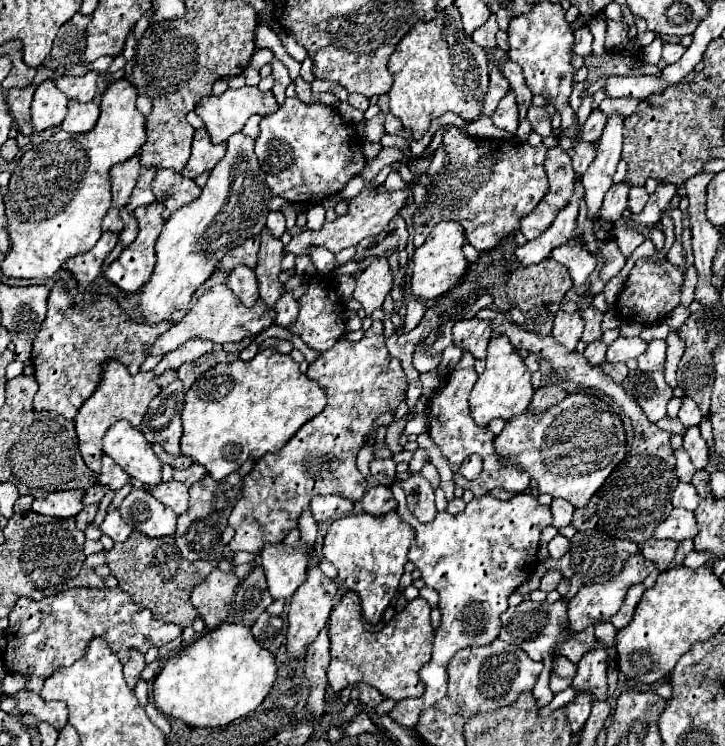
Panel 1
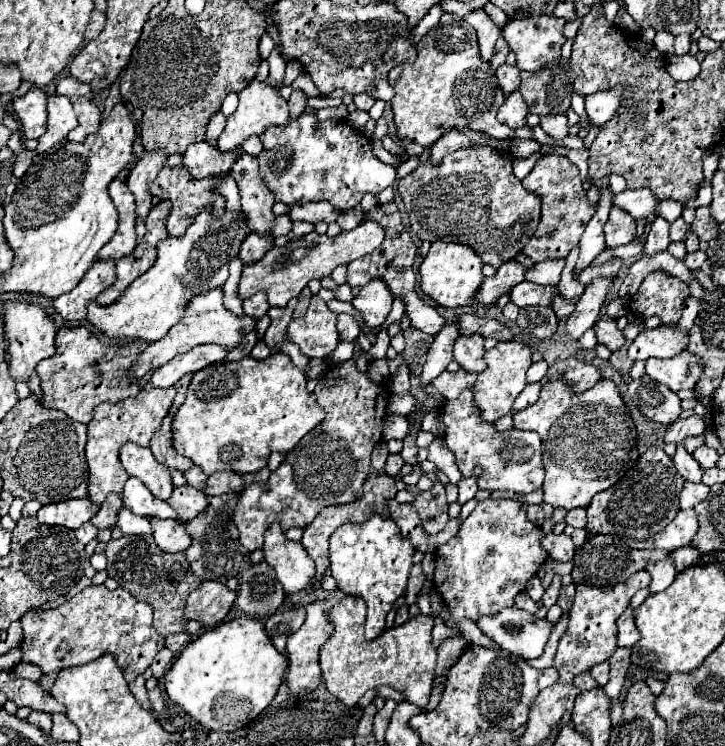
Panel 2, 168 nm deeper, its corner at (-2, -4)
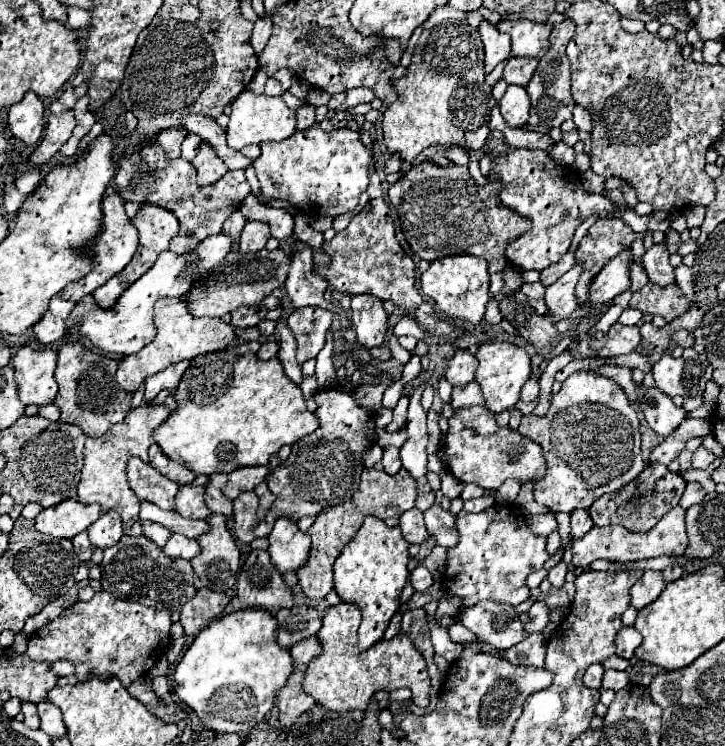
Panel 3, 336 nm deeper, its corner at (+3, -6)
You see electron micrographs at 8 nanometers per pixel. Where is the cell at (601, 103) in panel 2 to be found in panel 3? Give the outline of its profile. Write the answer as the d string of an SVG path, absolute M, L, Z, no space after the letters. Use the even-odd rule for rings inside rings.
M576 105L576 107L574 107L574 117L572 117L572 121L574 121L576 129L588 131L588 133L592 131L592 113L590 113L586 107Z

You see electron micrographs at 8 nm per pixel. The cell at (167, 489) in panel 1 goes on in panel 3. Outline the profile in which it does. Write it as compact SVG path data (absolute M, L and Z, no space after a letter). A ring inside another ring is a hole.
M184 485L174 497L174 511L186 519L206 519L212 511L204 503L204 487Z

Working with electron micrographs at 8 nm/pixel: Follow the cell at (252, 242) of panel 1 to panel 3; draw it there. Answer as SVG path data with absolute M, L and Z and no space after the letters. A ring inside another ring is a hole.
M250 221L242 229L240 235L240 251L250 253L250 251L260 251L266 247L266 241L270 239L270 229L266 223L260 221Z

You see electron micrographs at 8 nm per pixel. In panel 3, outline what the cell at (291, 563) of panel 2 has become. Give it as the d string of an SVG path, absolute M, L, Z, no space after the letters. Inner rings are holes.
M282 517L276 519L272 533L268 535L268 541L270 561L280 575L286 575L288 571L298 571L308 563L310 539L306 533L298 531L296 523Z

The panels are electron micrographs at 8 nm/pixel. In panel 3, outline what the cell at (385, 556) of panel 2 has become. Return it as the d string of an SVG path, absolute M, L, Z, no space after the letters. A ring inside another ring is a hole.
M366 517L364 525L340 551L334 561L334 591L342 601L356 603L362 609L362 623L358 629L358 647L366 651L382 639L392 615L400 607L400 593L408 581L408 543L398 527L388 527L382 519Z

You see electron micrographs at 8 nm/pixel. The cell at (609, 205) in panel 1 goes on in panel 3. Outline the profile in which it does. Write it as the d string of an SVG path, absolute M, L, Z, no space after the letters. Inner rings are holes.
M598 219L580 241L576 251L576 261L582 263L584 271L576 285L578 303L588 299L588 283L592 277L618 253L630 249L636 233L622 219Z

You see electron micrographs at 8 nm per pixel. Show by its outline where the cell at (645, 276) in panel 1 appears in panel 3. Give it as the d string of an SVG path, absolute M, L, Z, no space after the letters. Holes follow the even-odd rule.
M648 281L642 289L634 291L630 299L630 307L642 313L650 313L650 315L662 315L668 323L672 323L676 317L688 311L690 303L684 299L676 283L660 287Z

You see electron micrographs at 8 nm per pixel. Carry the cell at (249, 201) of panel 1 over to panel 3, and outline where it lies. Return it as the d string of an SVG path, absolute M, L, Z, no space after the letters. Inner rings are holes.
M222 235L206 237L190 253L176 255L172 251L162 251L156 263L118 297L114 307L100 309L94 303L92 295L86 295L84 299L80 299L74 305L72 313L68 315L68 333L86 335L96 347L100 347L106 353L120 353L120 355L138 353L156 337L156 329L152 321L152 305L160 297L186 295L192 289L194 281L198 281L206 271L210 271L212 267L220 265L226 259L228 251L230 251L230 239Z

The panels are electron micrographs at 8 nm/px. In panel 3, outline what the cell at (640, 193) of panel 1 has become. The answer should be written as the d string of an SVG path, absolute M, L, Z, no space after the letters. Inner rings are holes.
M492 133L490 141L488 141L488 153L498 157L498 165L490 171L490 177L502 177L502 183L504 183L504 189L500 191L500 201L506 201L506 205L514 211L518 211L522 217L528 217L532 221L532 227L530 231L526 231L522 237L518 237L516 241L512 241L506 249L506 257L512 265L520 267L522 271L528 271L528 269L536 269L536 271L542 271L544 267L560 261L560 257L568 251L570 247L570 241L574 237L574 231L580 223L584 223L590 215L598 215L600 219L608 219L614 211L620 211L620 205L614 203L612 199L604 197L604 195L592 195L588 191L584 191L582 187L582 181L580 181L580 173L572 167L562 167L558 163L554 163L548 153L544 151L530 151L530 149L514 149L510 145L504 143L502 139L502 133Z

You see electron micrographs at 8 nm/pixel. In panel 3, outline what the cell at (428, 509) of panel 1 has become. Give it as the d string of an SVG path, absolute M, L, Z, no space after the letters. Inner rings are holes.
M434 503L424 511L424 521L426 521L428 533L436 539L438 545L444 545L444 547L456 545L456 539L458 539L458 531L454 527L456 519L448 511L444 511L438 503Z

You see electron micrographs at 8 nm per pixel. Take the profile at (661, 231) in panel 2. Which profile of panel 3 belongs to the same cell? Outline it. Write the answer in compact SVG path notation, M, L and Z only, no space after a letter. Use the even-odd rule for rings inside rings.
M654 243L650 249L644 251L642 255L642 265L644 269L648 271L648 277L652 283L656 285L668 285L668 283L674 283L674 269L670 267L668 263L668 249L666 249L666 243Z

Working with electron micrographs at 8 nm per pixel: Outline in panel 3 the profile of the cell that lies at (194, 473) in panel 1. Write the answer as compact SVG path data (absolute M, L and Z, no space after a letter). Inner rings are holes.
M240 467L228 473L228 481L224 485L224 497L234 501L242 491L252 491L260 481L264 481L268 467Z

